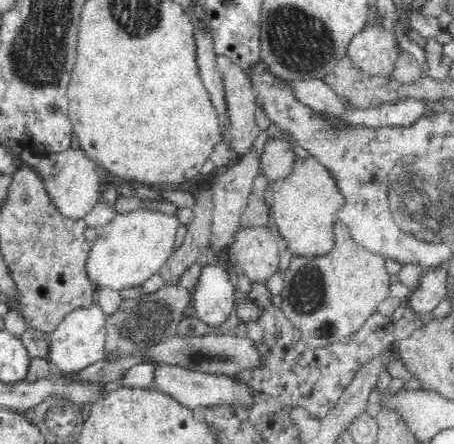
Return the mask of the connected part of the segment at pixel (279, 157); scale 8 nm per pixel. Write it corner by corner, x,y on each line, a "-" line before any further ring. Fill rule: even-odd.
268,140
261,155
261,169
272,182
285,178
292,171
295,156
288,143

